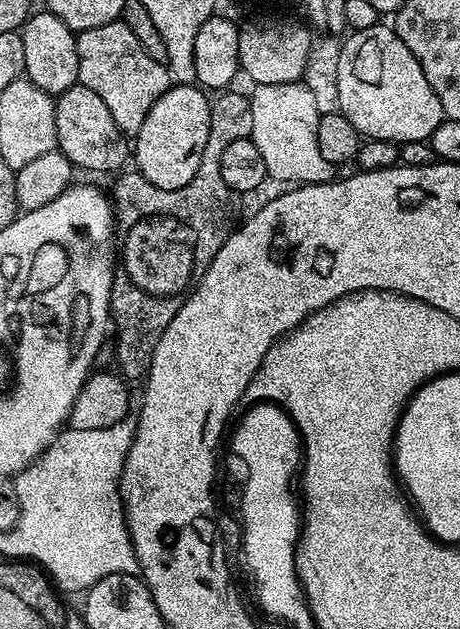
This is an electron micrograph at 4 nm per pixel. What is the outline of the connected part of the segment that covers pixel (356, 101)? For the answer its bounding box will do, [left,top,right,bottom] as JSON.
[339,25,444,144]

